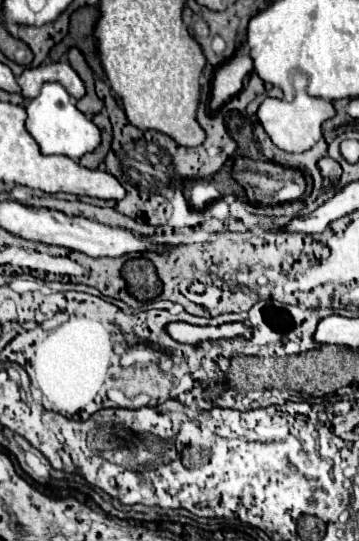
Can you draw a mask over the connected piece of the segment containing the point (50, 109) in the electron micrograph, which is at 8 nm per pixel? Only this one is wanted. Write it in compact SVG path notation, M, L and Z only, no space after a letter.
M56 82L44 84L40 96L30 102L26 112L26 130L38 142L42 154L62 154L72 160L80 160L84 154L94 152L100 144L98 126L76 108L76 100L70 98L70 94Z

